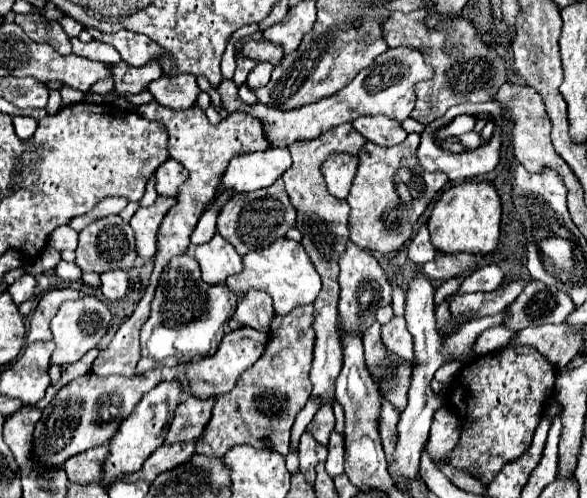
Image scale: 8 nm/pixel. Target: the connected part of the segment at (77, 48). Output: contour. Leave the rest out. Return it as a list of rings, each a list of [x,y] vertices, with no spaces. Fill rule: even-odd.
[[[72,37],[70,41],[72,41],[72,51],[76,55],[88,57],[88,59],[98,59],[98,61],[104,61],[104,63],[118,63],[122,59],[120,53],[112,45],[106,45],[102,41],[82,43],[78,37]]]

